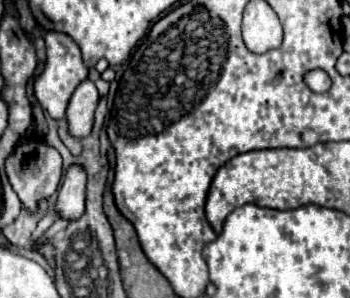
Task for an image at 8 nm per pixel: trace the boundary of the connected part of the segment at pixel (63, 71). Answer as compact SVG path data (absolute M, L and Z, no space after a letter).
M49 32L45 36L45 44L47 44L47 62L45 62L45 70L37 76L35 80L35 98L39 100L39 104L49 112L51 118L61 120L65 116L67 110L67 102L73 94L73 90L87 80L87 66L81 60L81 50L79 46L71 40L71 36L61 34L61 32Z

